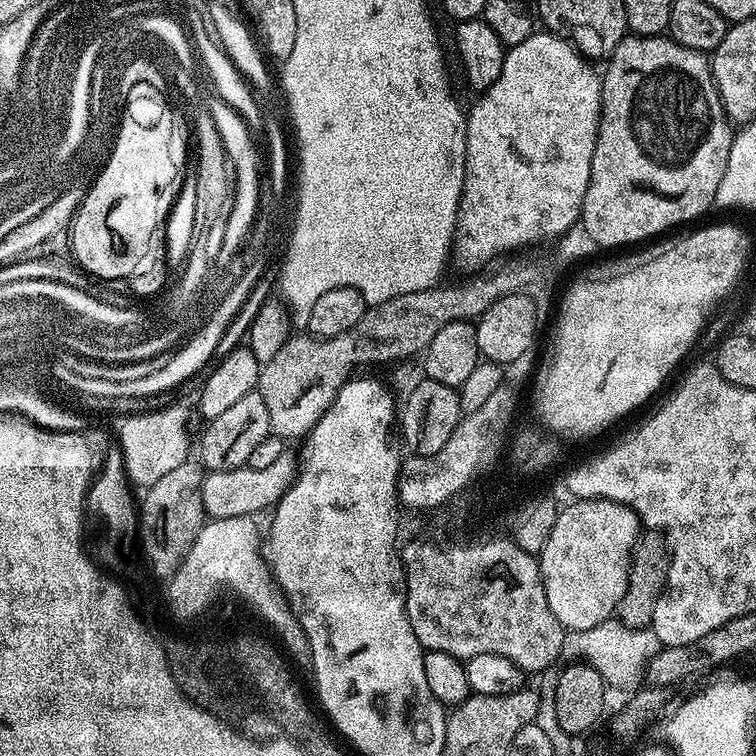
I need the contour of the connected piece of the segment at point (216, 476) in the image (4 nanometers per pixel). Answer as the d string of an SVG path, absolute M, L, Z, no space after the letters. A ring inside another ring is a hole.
M288 450L284 451L282 458L277 458L273 464L266 466L266 470L254 470L245 466L225 472L208 472L202 482L204 515L213 520L221 520L239 516L255 517L256 512L267 513L286 494L293 479L294 456Z

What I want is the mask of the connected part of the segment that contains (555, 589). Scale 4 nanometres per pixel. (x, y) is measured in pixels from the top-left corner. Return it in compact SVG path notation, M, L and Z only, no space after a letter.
M573 499L556 513L554 530L538 554L546 602L566 630L584 631L613 619L628 585L628 567L642 525L632 508L613 500Z

